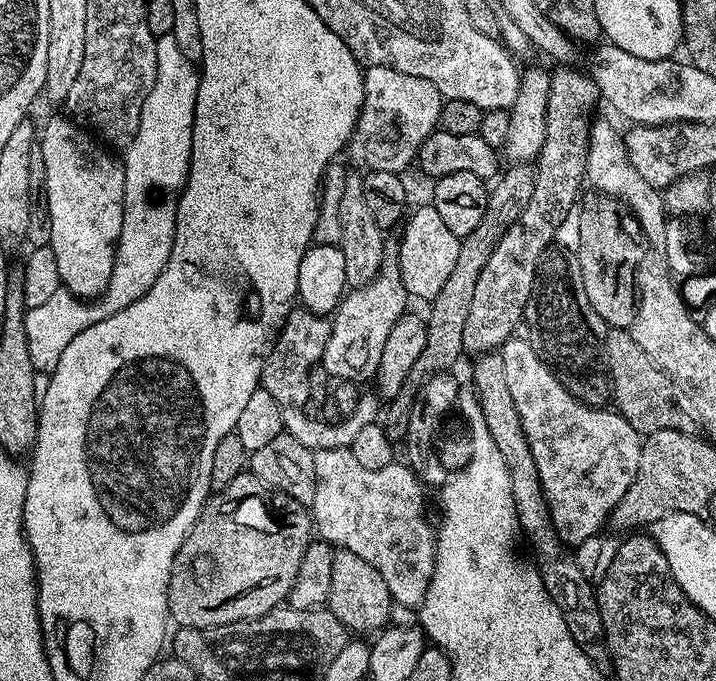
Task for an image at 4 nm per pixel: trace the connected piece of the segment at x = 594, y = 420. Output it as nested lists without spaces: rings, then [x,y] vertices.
[[[507,340],[499,353],[506,370],[506,383],[510,386],[510,398],[514,398],[518,418],[522,420],[522,430],[534,454],[554,530],[563,544],[584,544],[603,524],[609,523],[614,506],[618,506],[622,494],[630,490],[630,482],[634,482],[634,474],[638,474],[641,433],[636,432],[634,426],[630,426],[630,422],[626,422],[626,418],[619,412],[604,406],[586,404],[571,396],[564,389],[564,383],[552,373],[552,369],[528,345],[527,340]]]

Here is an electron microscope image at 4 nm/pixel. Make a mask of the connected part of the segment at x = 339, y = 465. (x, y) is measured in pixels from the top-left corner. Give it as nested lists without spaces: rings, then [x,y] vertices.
[[[321,446],[312,454],[316,489],[310,511],[319,539],[366,558],[382,574],[399,607],[419,609],[434,574],[437,554],[437,533],[424,513],[425,489],[420,477],[404,462],[387,464],[382,470],[366,470],[354,458],[351,447],[336,447],[340,448]]]

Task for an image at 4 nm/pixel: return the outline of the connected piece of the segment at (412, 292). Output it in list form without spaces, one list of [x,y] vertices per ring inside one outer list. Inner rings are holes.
[[[425,202],[421,208],[413,207],[410,215],[403,221],[404,233],[400,236],[398,243],[398,259],[400,262],[400,277],[404,283],[409,297],[416,296],[424,302],[430,302],[442,290],[454,261],[458,258],[461,237],[456,236],[442,222],[436,205]],[[412,216],[412,217],[411,217]]]

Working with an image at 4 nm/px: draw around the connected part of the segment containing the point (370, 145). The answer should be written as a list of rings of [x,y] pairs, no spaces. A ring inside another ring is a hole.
[[[377,64],[365,67],[364,74],[364,105],[360,111],[360,120],[356,124],[355,135],[360,136],[360,148],[364,151],[364,160],[373,172],[403,173],[404,168],[413,167],[422,142],[430,133],[437,131],[440,122],[440,91],[426,78],[418,78],[414,74],[402,74],[390,66]]]

